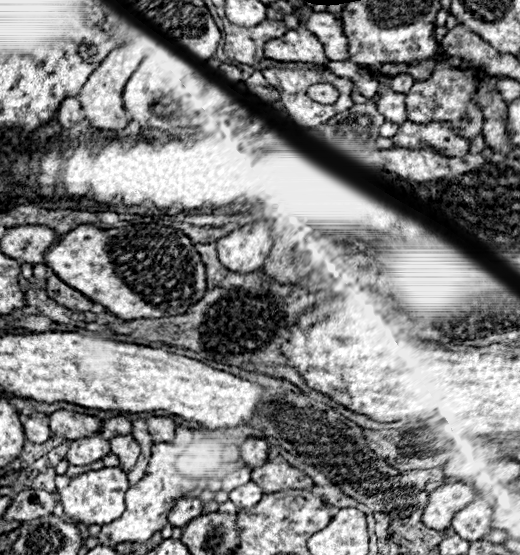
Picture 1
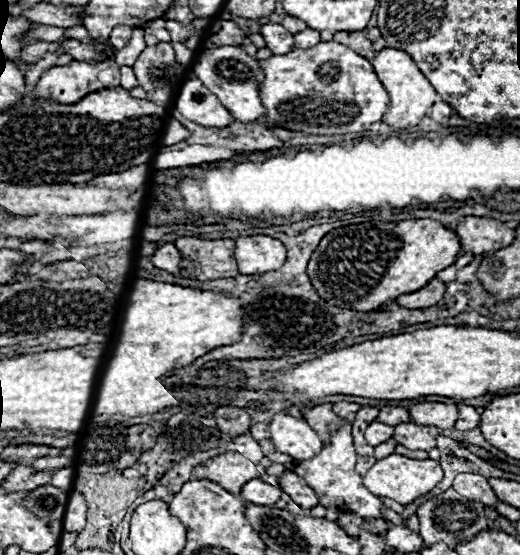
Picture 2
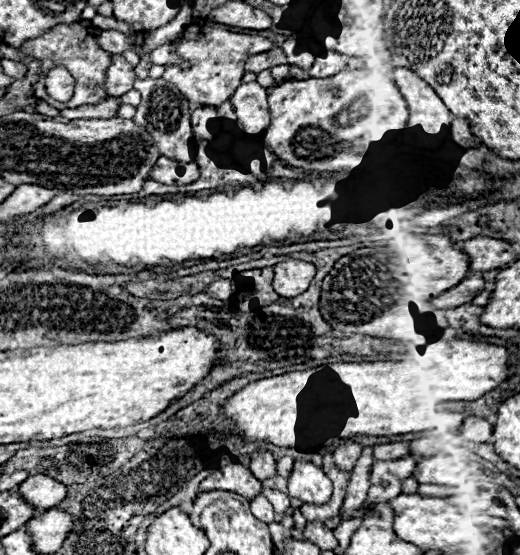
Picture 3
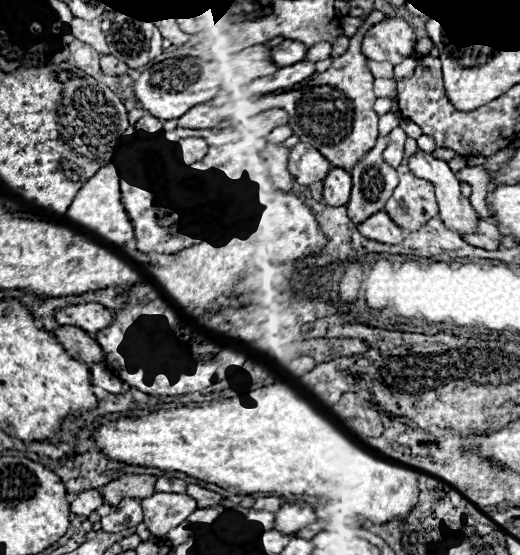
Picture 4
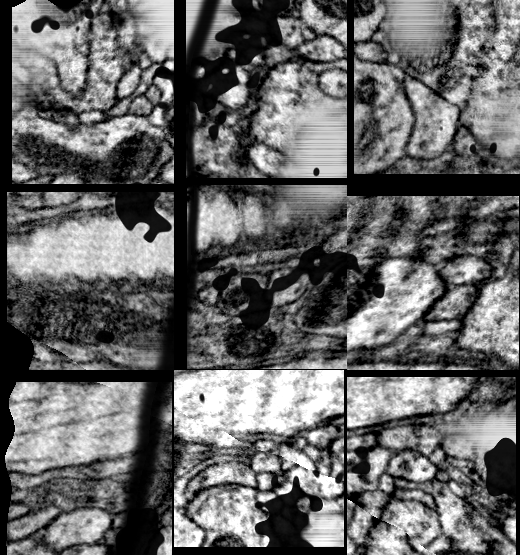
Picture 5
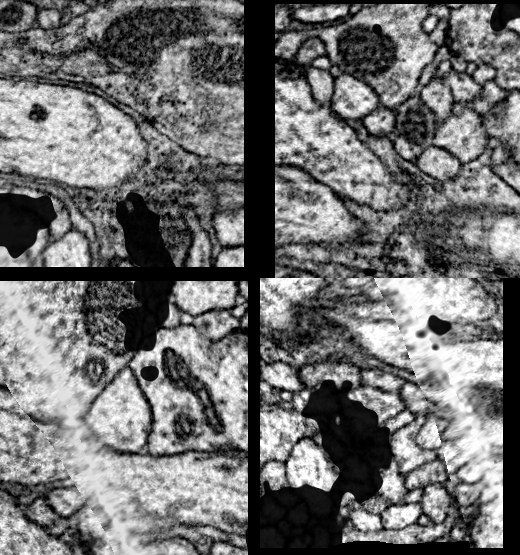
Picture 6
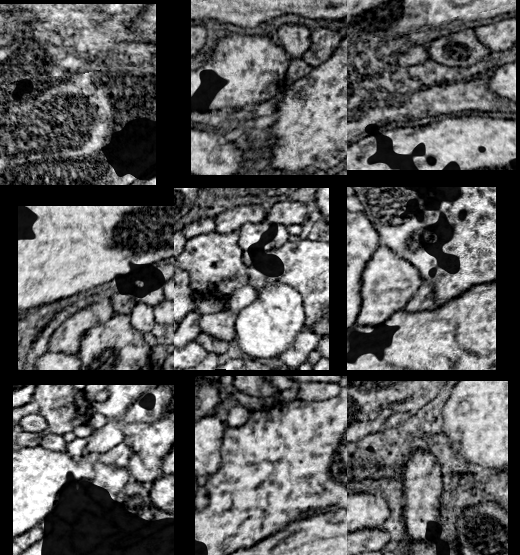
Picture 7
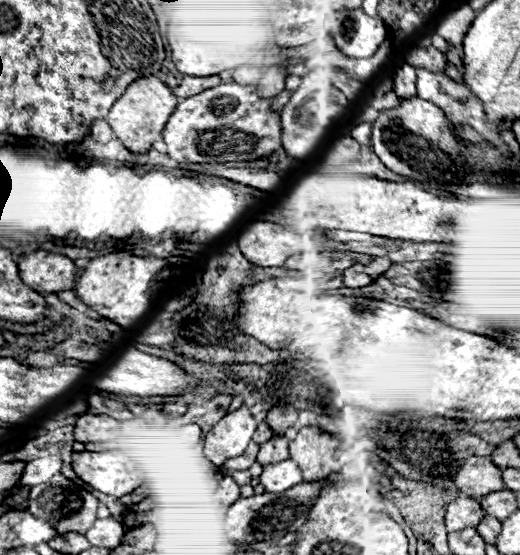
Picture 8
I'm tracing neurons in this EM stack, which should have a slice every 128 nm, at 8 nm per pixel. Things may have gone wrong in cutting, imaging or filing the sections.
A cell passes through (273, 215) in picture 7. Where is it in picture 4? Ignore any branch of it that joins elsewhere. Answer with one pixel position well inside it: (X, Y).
(86, 503)

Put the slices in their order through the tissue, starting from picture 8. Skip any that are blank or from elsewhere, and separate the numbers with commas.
8, 2, 1, 3, 5, 4, 6, 7

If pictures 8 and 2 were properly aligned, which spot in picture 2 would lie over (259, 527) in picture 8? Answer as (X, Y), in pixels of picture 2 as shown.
(284, 534)

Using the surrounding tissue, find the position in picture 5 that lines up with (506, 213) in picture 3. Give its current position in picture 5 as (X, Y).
(493, 225)

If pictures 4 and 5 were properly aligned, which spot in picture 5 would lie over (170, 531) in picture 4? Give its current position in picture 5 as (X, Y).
(355, 493)

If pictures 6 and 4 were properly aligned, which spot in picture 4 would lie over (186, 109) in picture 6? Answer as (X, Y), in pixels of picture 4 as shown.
(469, 453)

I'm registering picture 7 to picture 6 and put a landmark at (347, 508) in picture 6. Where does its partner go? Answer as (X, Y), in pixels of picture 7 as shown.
(238, 336)

